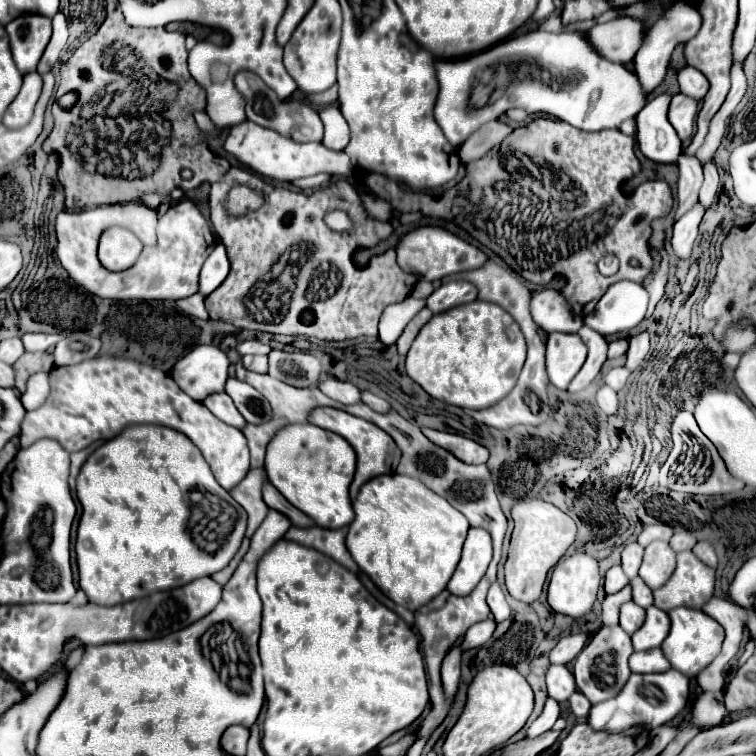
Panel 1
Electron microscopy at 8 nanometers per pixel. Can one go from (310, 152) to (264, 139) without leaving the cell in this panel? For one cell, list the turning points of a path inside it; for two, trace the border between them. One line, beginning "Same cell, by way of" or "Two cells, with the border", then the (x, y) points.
Same cell, by way of (290, 164), (269, 160)

